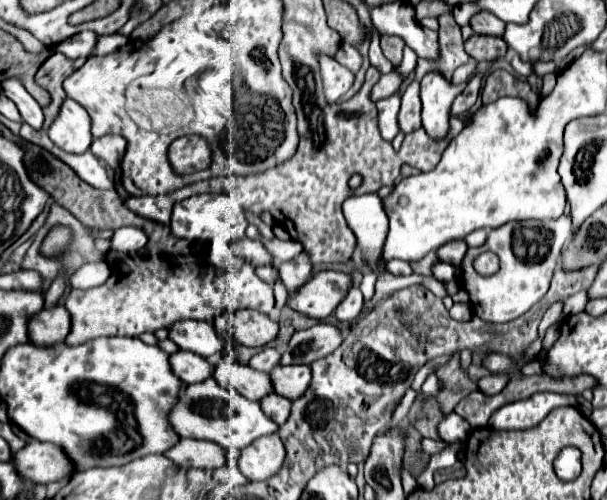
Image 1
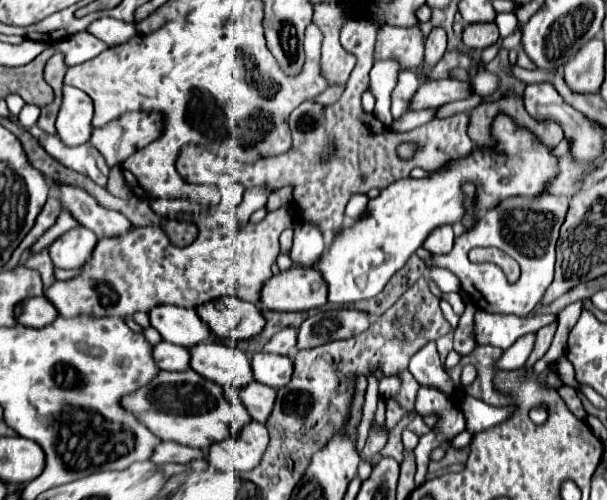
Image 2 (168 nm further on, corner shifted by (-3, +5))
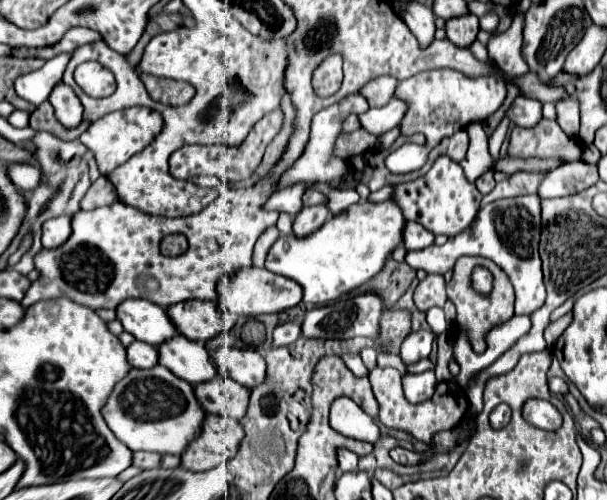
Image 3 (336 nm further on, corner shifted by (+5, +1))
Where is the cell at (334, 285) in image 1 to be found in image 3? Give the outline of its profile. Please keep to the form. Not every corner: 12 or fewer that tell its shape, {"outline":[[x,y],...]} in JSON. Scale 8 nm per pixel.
{"outline":[[259,267],[219,283],[223,313],[281,313],[301,301],[301,287]]}

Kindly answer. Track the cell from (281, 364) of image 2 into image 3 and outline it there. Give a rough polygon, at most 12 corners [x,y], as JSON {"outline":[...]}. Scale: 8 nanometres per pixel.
{"outline":[[223,345],[211,357],[225,377],[247,389],[265,379],[255,349]]}

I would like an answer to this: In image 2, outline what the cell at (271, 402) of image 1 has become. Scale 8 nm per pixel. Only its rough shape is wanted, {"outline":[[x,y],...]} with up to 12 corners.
{"outline":[[249,383],[241,399],[253,419],[265,423],[273,413],[277,391]]}

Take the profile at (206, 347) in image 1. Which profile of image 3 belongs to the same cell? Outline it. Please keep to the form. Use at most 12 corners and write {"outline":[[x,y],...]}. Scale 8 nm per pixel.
{"outline":[[145,299],[115,307],[123,329],[157,347],[177,329],[169,315]]}

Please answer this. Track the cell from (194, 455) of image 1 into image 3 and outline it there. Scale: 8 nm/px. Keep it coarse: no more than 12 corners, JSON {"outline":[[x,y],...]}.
{"outline":[[133,453],[133,465],[139,469],[159,467],[161,455]]}

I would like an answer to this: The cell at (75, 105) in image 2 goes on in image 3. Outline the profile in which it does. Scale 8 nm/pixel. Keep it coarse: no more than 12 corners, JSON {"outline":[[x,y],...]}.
{"outline":[[63,81],[49,97],[55,117],[65,127],[77,127],[83,107]]}

